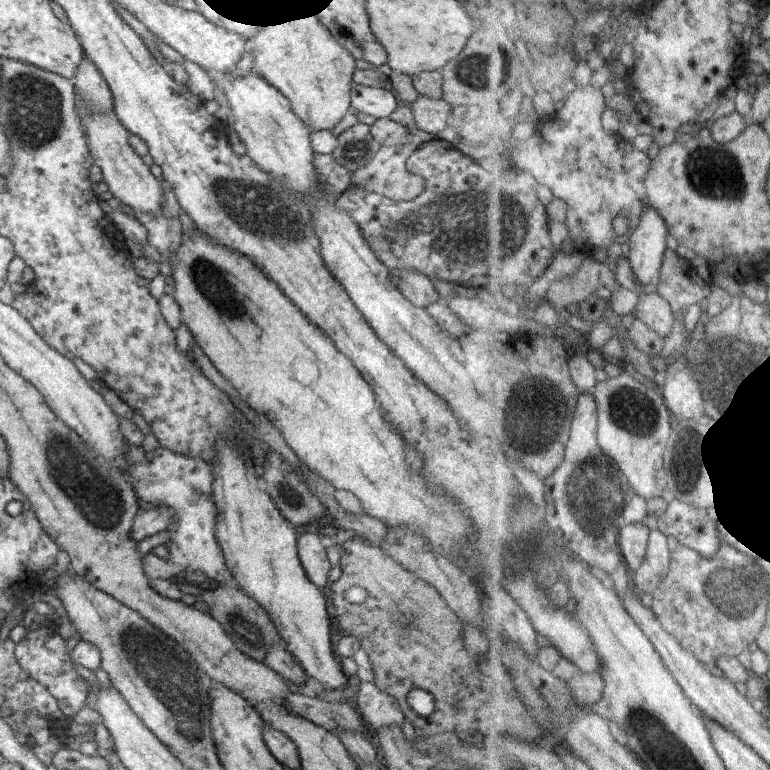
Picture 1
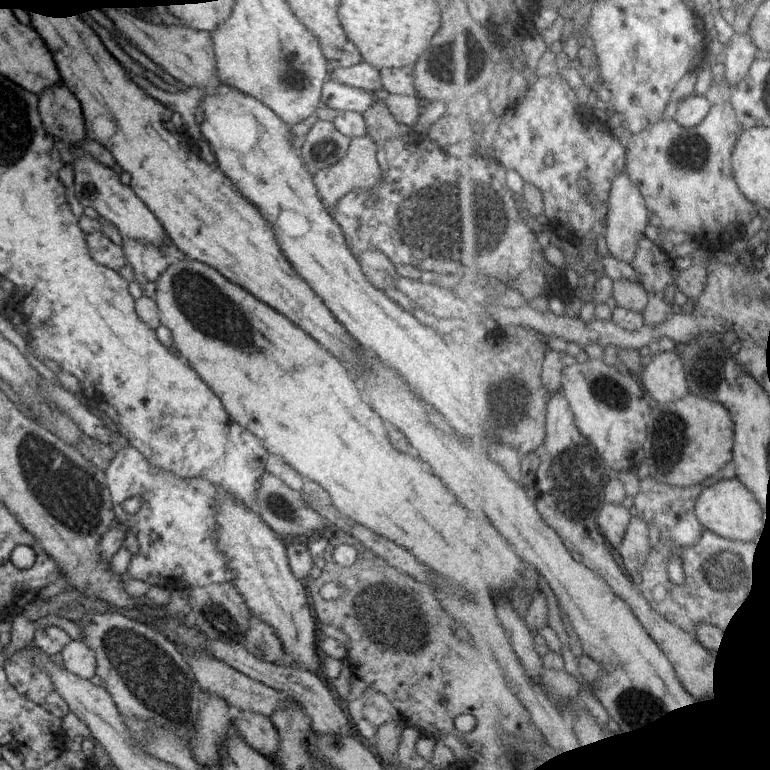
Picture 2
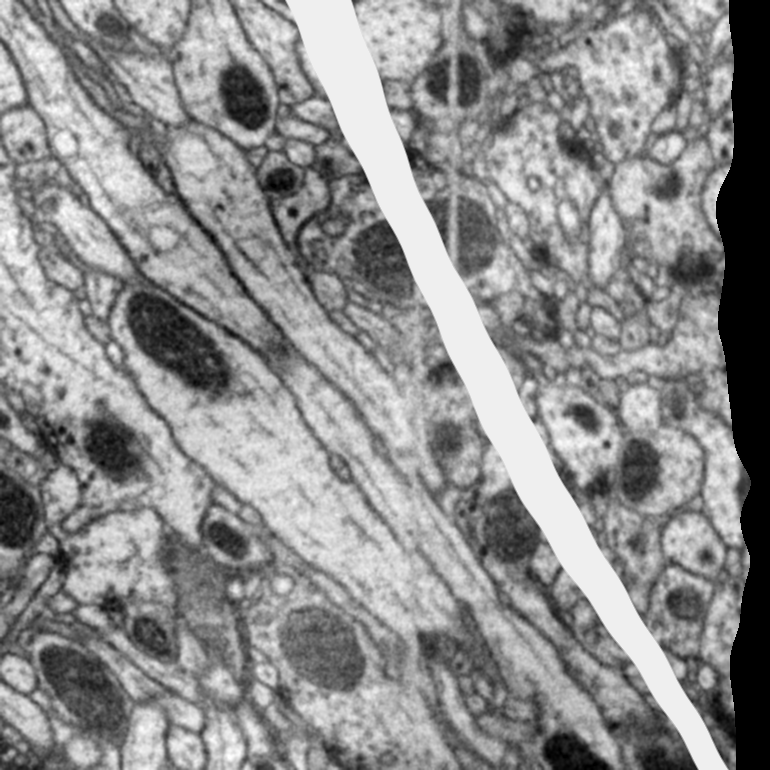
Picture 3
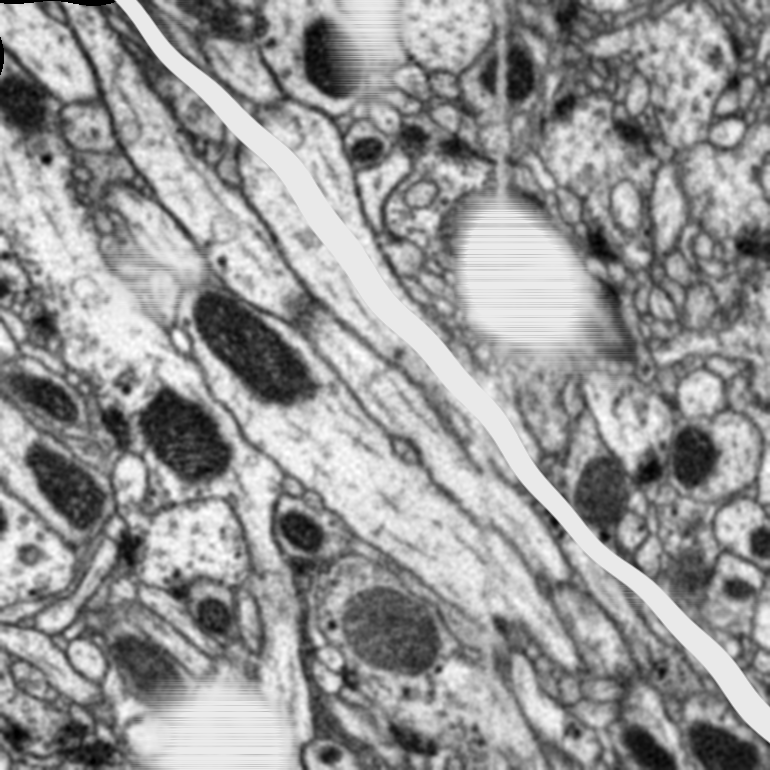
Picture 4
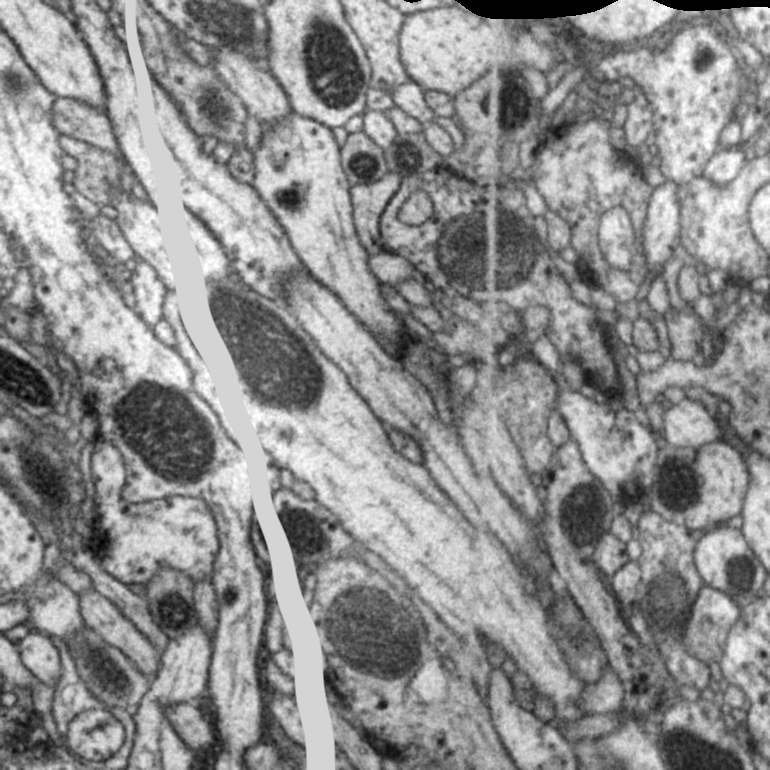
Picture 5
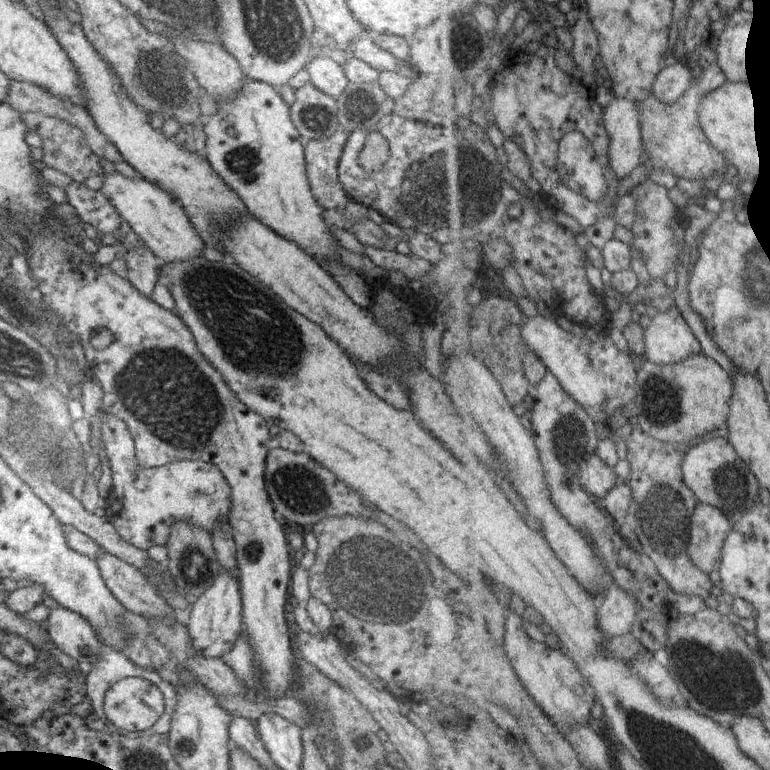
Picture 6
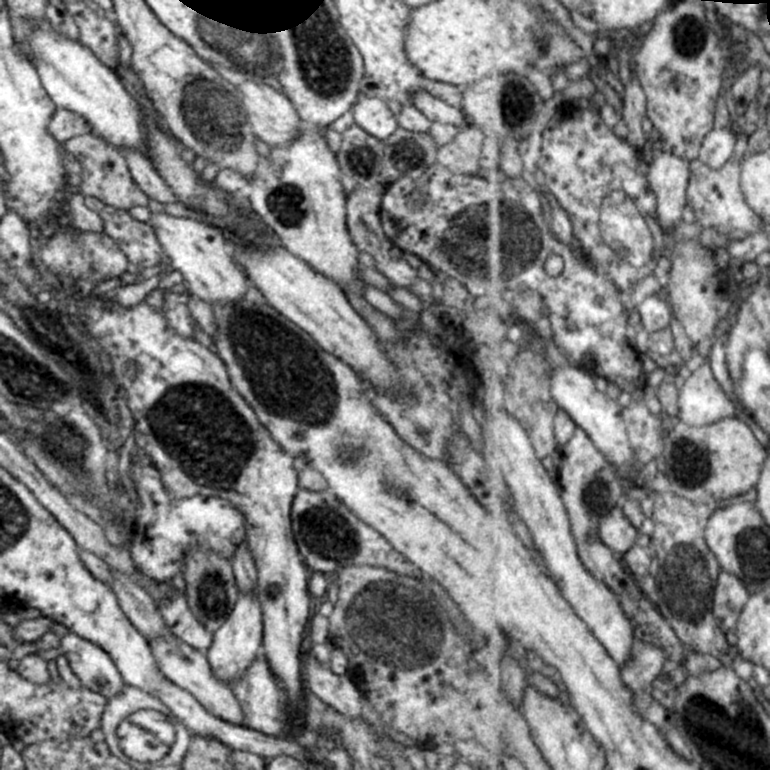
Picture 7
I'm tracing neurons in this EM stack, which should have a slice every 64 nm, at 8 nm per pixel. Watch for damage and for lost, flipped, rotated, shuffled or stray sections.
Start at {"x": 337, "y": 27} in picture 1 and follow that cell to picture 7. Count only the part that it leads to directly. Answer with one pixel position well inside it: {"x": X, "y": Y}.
{"x": 377, "y": 23}

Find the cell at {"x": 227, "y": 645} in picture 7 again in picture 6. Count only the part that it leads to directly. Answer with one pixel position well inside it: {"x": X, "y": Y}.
{"x": 216, "y": 621}

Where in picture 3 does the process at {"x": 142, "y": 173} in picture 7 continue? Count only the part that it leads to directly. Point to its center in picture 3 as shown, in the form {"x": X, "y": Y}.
{"x": 24, "y": 134}

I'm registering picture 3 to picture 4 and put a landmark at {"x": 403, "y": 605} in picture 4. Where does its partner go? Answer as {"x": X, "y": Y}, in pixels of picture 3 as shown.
{"x": 333, "y": 622}

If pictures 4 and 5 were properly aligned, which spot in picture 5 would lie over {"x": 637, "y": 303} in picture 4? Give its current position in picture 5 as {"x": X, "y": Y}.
{"x": 621, "y": 331}

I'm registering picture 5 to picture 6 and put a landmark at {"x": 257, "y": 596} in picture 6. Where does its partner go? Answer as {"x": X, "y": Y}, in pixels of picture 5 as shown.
{"x": 228, "y": 642}

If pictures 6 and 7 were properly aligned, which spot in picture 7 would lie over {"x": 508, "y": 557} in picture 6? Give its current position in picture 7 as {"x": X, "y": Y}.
{"x": 528, "y": 609}

